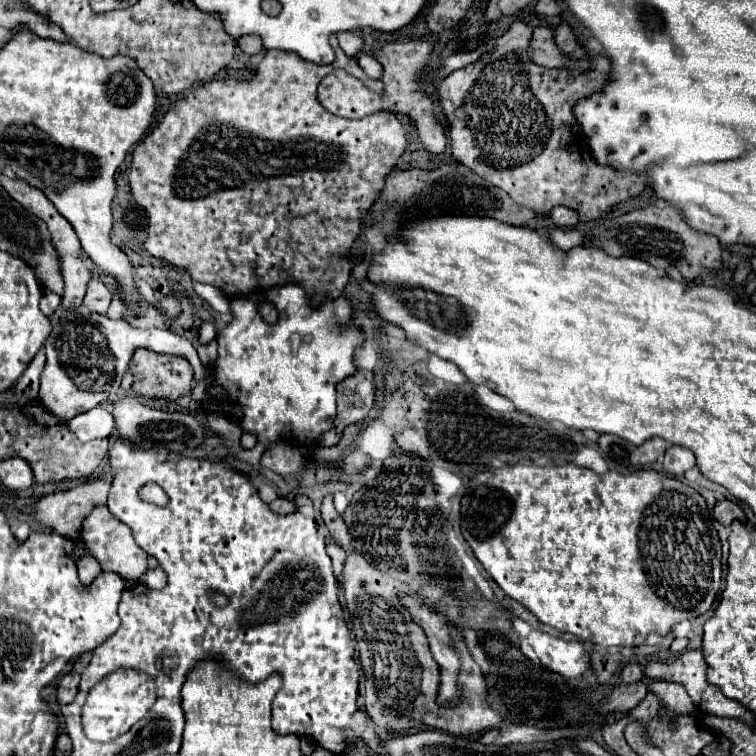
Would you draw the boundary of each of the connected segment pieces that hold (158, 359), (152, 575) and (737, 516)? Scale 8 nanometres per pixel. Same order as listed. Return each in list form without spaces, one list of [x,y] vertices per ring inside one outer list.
[[[147,348],[135,350],[131,360],[133,392],[143,396],[179,400],[191,392],[193,370],[181,356],[157,354]]]
[[[153,568],[153,570],[147,570],[141,578],[143,584],[149,584],[149,588],[165,588],[167,586],[167,578],[165,578],[165,572],[161,568]]]
[[[719,500],[719,502],[715,504],[715,508],[713,508],[713,514],[715,514],[715,518],[717,518],[723,526],[729,526],[733,520],[745,522],[743,510],[739,508],[739,504],[735,504],[735,502],[731,502],[731,500]]]

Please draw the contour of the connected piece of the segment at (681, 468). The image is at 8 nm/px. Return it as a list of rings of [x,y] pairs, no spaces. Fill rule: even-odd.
[[[669,446],[667,448],[665,462],[663,462],[663,468],[665,468],[667,474],[681,476],[693,466],[695,466],[695,456],[693,456],[691,450],[687,450],[683,446]]]

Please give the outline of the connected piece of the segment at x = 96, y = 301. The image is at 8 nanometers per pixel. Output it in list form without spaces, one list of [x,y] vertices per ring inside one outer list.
[[[91,278],[89,284],[87,284],[87,294],[83,298],[83,306],[91,312],[99,312],[99,314],[105,314],[109,304],[111,304],[111,290],[99,280],[99,278]]]

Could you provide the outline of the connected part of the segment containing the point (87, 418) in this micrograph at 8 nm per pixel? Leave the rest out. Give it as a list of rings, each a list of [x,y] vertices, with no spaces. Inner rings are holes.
[[[97,406],[71,418],[67,426],[79,440],[89,442],[97,438],[109,438],[113,432],[113,418],[111,418],[111,412]]]

